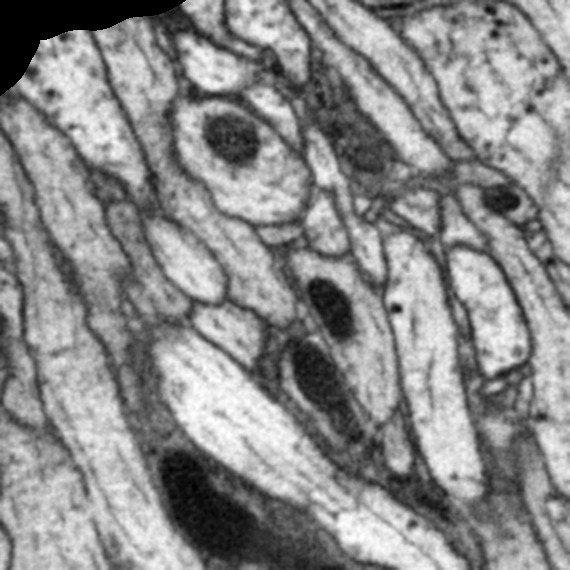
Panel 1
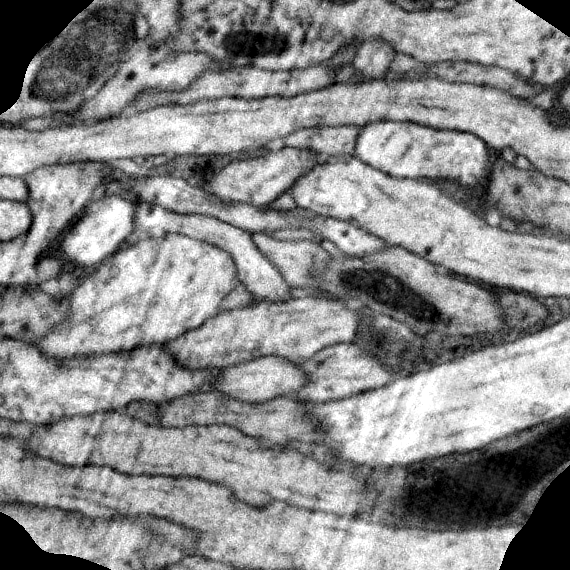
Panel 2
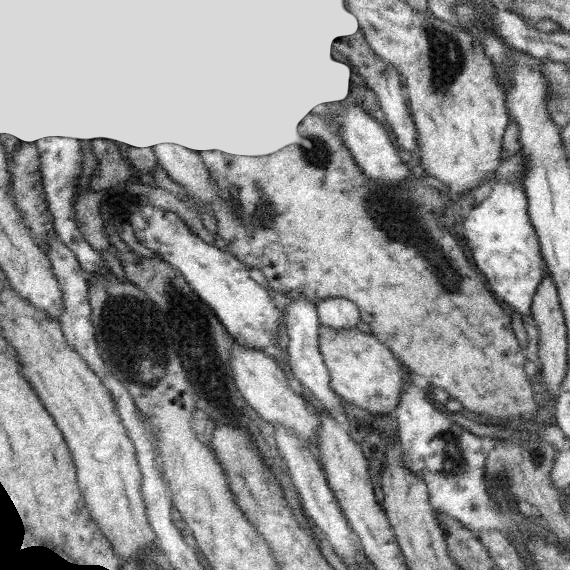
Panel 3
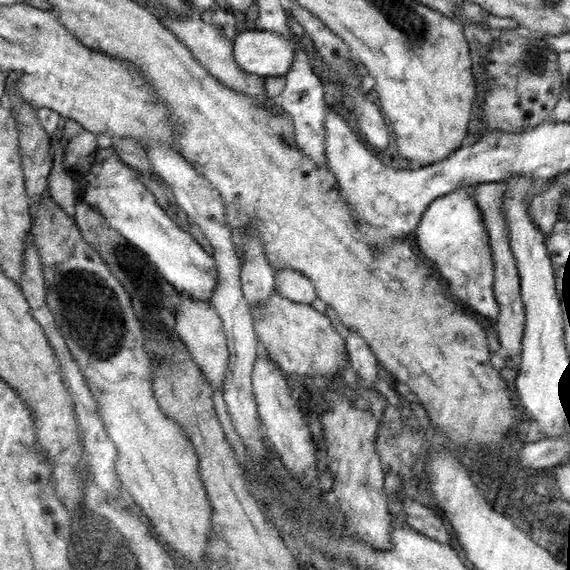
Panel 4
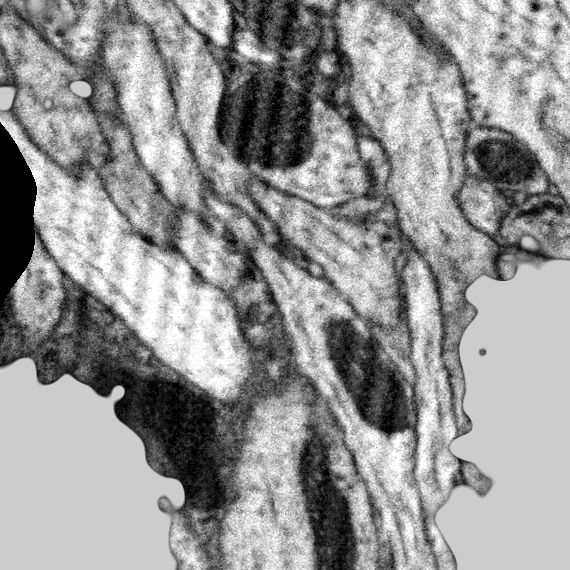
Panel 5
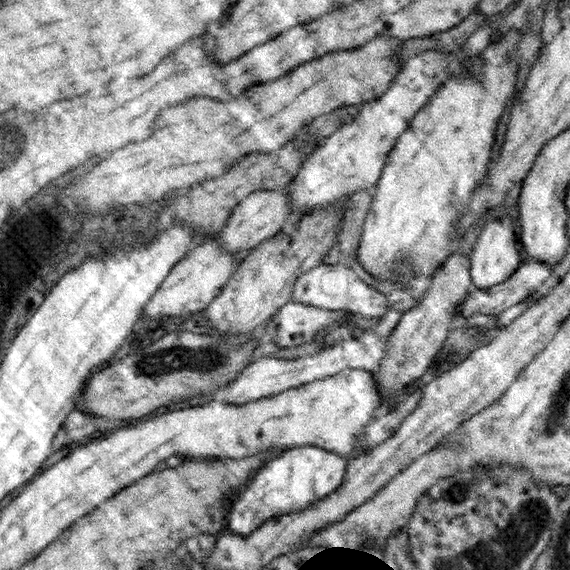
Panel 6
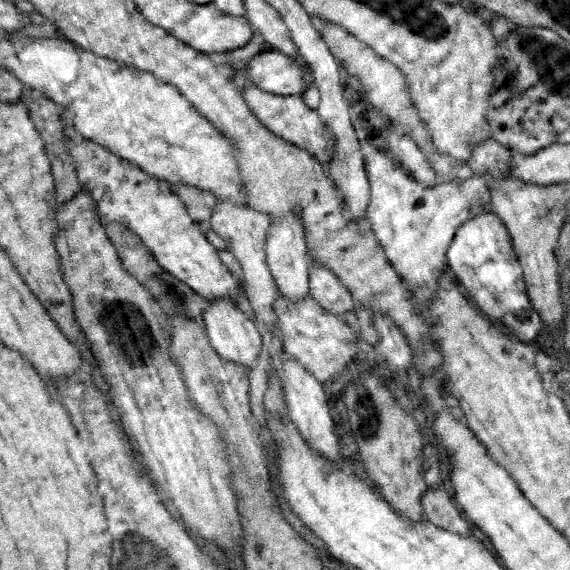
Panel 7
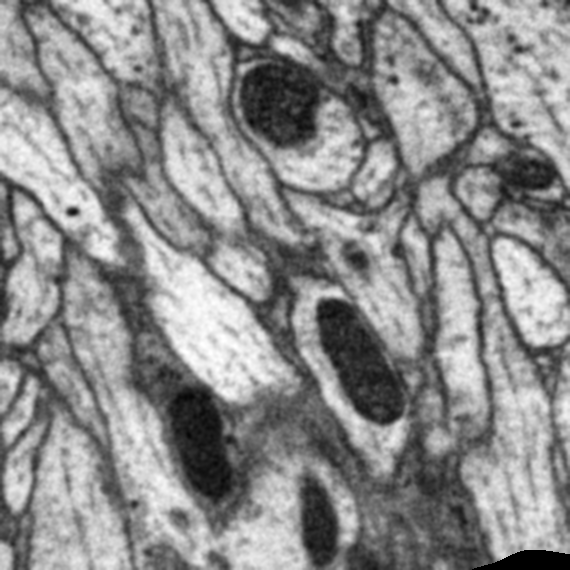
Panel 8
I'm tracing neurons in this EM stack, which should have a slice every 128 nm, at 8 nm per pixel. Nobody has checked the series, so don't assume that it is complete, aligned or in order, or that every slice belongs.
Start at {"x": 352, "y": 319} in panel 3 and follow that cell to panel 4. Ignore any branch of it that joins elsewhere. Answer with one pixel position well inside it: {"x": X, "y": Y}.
{"x": 295, "y": 287}

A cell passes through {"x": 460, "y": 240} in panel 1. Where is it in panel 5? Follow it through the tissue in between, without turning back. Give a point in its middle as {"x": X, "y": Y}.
{"x": 543, "y": 225}

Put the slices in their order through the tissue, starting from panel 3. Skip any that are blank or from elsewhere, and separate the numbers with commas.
3, 4, 7, 6, 2, 1, 8, 5

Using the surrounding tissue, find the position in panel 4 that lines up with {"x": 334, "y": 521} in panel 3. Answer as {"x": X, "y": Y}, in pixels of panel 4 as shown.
{"x": 288, "y": 504}

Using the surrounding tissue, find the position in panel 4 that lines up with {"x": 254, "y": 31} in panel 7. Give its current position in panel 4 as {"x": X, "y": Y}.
{"x": 226, "y": 12}

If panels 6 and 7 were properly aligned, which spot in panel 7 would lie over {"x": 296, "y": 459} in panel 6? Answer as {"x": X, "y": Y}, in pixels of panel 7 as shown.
{"x": 459, "y": 276}

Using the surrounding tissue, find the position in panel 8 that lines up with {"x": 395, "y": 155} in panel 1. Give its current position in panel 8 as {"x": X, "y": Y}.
{"x": 440, "y": 126}

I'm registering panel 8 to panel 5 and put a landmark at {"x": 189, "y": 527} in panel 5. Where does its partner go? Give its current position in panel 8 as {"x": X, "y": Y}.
{"x": 177, "y": 509}

